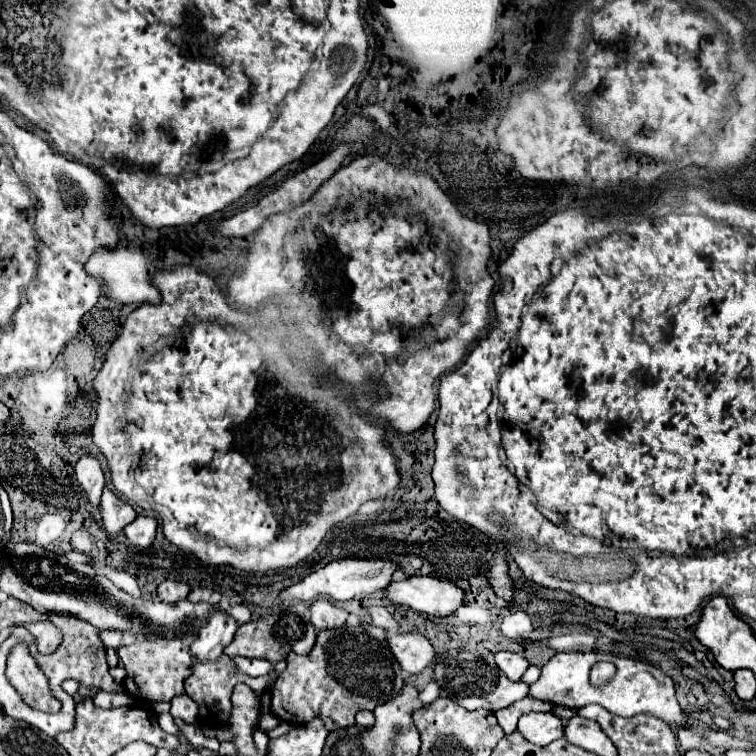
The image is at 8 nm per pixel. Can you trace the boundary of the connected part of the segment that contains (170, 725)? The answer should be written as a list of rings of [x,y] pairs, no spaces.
[[[159,713],[159,725],[165,733],[171,733],[171,735],[179,735],[179,729],[171,717],[171,713]]]

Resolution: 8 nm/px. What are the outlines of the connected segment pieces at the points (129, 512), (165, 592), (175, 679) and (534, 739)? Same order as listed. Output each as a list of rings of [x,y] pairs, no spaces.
[[[105,487],[103,497],[101,497],[101,515],[103,515],[103,525],[105,525],[107,533],[111,533],[111,535],[121,533],[137,517],[135,509],[127,501],[123,501],[115,493],[111,493],[109,487]]]
[[[165,579],[161,585],[159,585],[159,599],[161,601],[167,601],[167,603],[177,603],[181,599],[187,597],[189,593],[189,587],[185,583],[179,583],[179,581],[171,581],[171,579]]]
[[[145,639],[133,645],[119,647],[117,655],[127,671],[123,687],[131,697],[157,703],[157,701],[171,701],[173,697],[185,693],[183,681],[191,675],[193,659],[189,655],[189,647],[181,639],[171,639],[171,641]]]
[[[527,713],[519,719],[519,733],[533,745],[549,745],[563,737],[563,723],[553,713]]]

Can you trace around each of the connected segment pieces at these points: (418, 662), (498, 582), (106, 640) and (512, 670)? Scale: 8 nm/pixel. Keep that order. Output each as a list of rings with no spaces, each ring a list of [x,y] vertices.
[[[387,633],[387,645],[407,673],[421,673],[435,661],[433,645],[419,633]]]
[[[497,555],[493,559],[491,569],[489,569],[487,575],[489,575],[489,581],[491,581],[497,597],[511,603],[513,601],[513,581],[507,575],[507,561],[503,559],[503,555]]]
[[[101,631],[101,633],[99,633],[99,639],[101,639],[101,643],[103,643],[105,647],[117,649],[117,645],[119,645],[119,641],[121,641],[121,635],[123,635],[123,633],[119,633],[119,631]]]
[[[501,651],[495,655],[495,663],[497,667],[511,679],[511,681],[519,681],[521,675],[525,673],[525,669],[529,667],[527,659],[519,653],[507,653],[507,651]]]

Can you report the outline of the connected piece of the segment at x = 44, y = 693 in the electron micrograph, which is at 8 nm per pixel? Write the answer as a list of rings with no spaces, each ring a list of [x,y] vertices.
[[[17,645],[11,651],[7,659],[7,679],[29,707],[45,713],[57,713],[61,709],[61,701],[47,691],[47,679],[39,673],[25,645]]]

